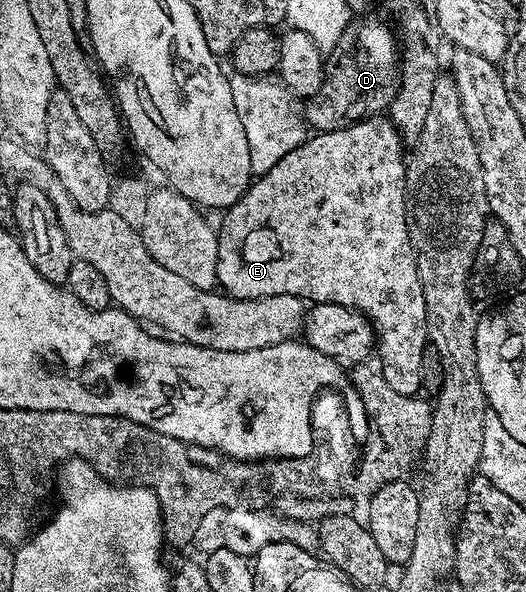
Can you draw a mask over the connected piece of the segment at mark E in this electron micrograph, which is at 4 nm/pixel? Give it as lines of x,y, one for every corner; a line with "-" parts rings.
384,117
364,119
361,123
355,123
337,131
322,131
305,138
304,142
299,143
293,151
286,153
286,157
282,157
282,161
274,165
274,169
270,169
264,175
255,176
245,189
244,196
223,212
224,220
218,223
216,236
218,241
216,282
219,290
225,295
232,296
233,299
269,299
275,295
293,295
299,299
311,301
313,304
333,303
361,311
374,328
374,335
378,340
378,355
380,351
380,359
384,362
382,374
386,385
399,395
416,395
421,390
422,351
429,342
426,301
422,297
422,285
416,268
416,254
412,252
410,237
406,229
405,166
405,144
396,132
396,126

